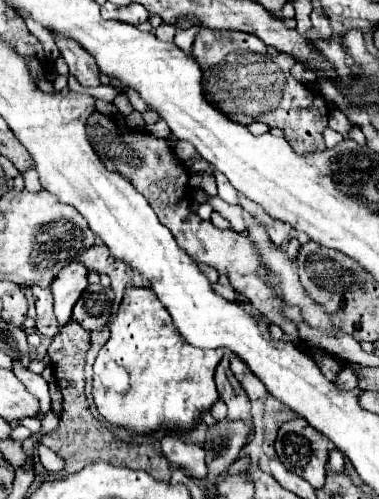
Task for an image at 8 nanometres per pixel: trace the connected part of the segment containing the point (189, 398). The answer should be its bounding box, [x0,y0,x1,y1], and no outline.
[93,286,225,434]

